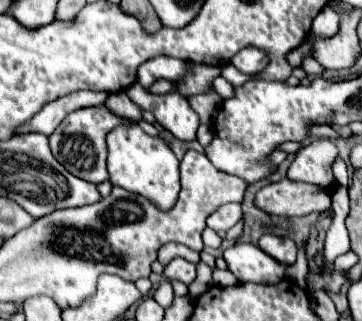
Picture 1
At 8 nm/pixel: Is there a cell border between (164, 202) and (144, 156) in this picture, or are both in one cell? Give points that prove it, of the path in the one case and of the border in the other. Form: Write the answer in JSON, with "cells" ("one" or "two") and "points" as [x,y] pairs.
{"cells":"one","points":[[146,187]]}

